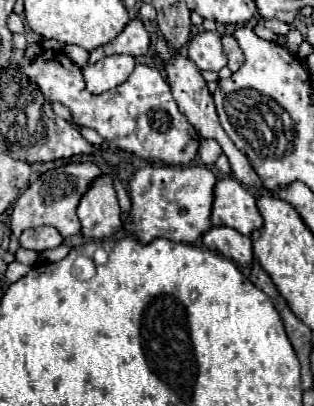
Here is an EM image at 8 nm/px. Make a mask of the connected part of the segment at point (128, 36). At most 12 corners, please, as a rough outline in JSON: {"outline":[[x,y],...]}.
{"outline":[[131,19],[107,45],[91,51],[89,63],[113,53],[145,55],[151,45],[141,19]]}

